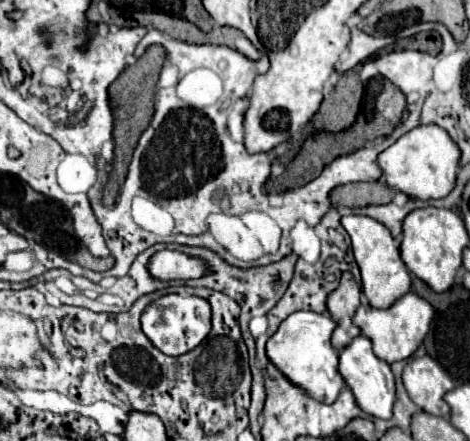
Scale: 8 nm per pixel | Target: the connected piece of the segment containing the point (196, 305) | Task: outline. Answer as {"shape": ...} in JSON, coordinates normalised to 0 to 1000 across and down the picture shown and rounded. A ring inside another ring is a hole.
{"shape":[[[351,667],[338,680],[321,685],[300,712],[300,748],[321,771],[330,789],[338,789],[355,807],[385,807],[415,785],[449,748],[449,698],[445,685],[423,671],[381,671],[381,667]]]}

